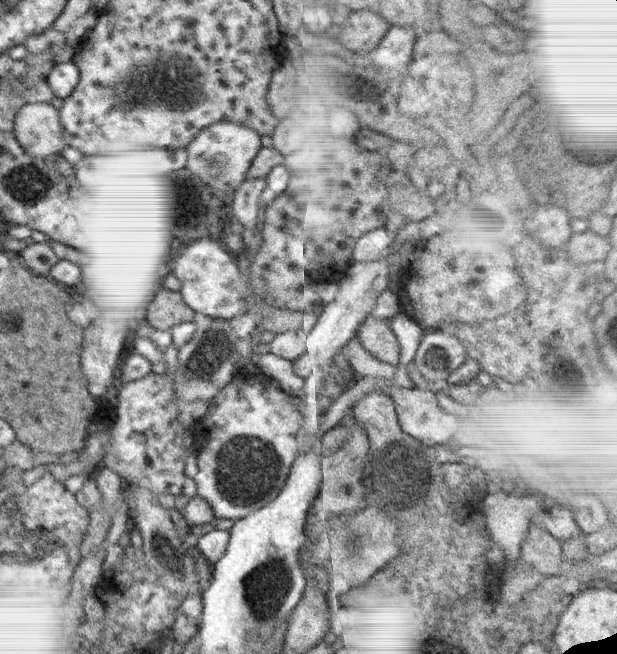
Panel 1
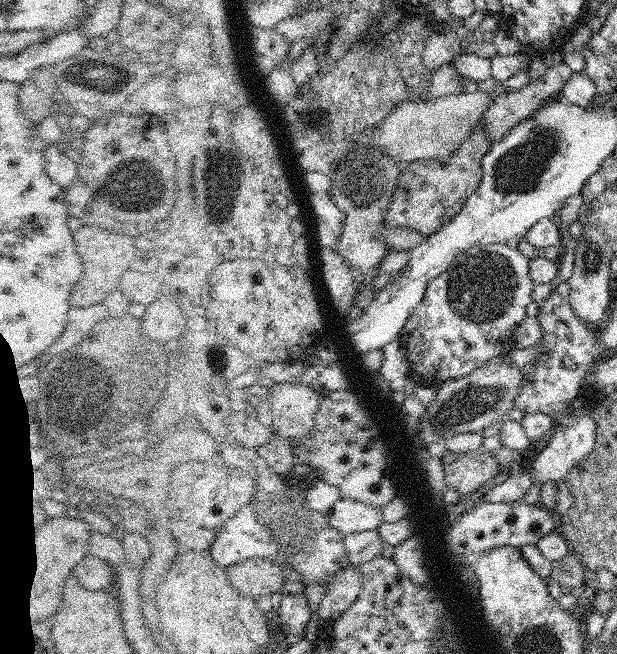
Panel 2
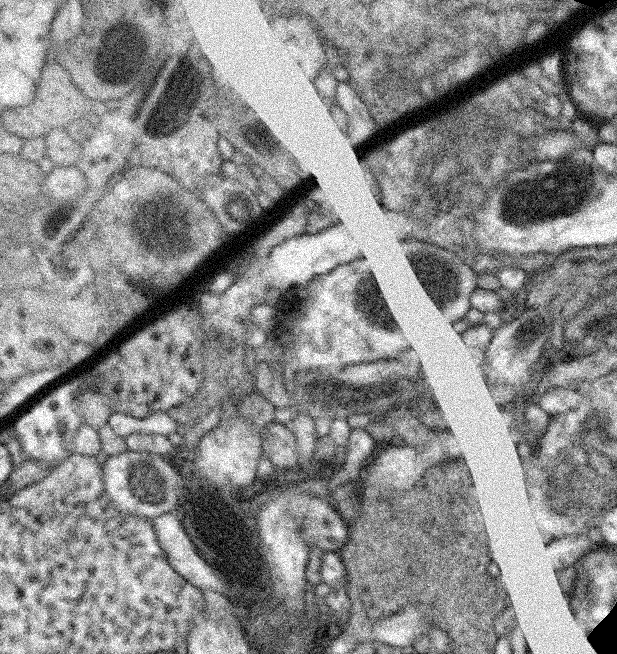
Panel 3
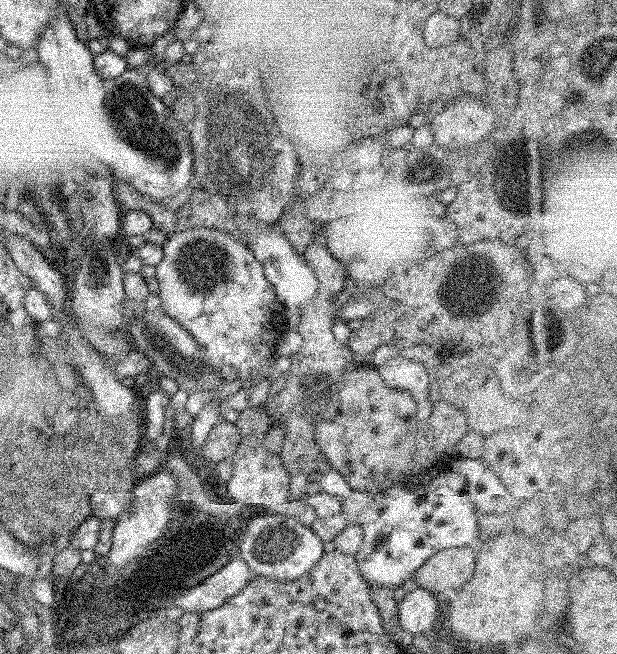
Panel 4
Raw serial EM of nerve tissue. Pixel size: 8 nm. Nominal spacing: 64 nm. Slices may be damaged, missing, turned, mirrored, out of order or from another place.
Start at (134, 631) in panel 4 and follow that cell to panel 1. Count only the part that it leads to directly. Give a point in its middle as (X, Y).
(35, 125)

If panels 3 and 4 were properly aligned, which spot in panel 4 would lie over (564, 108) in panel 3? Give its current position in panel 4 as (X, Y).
(165, 46)

